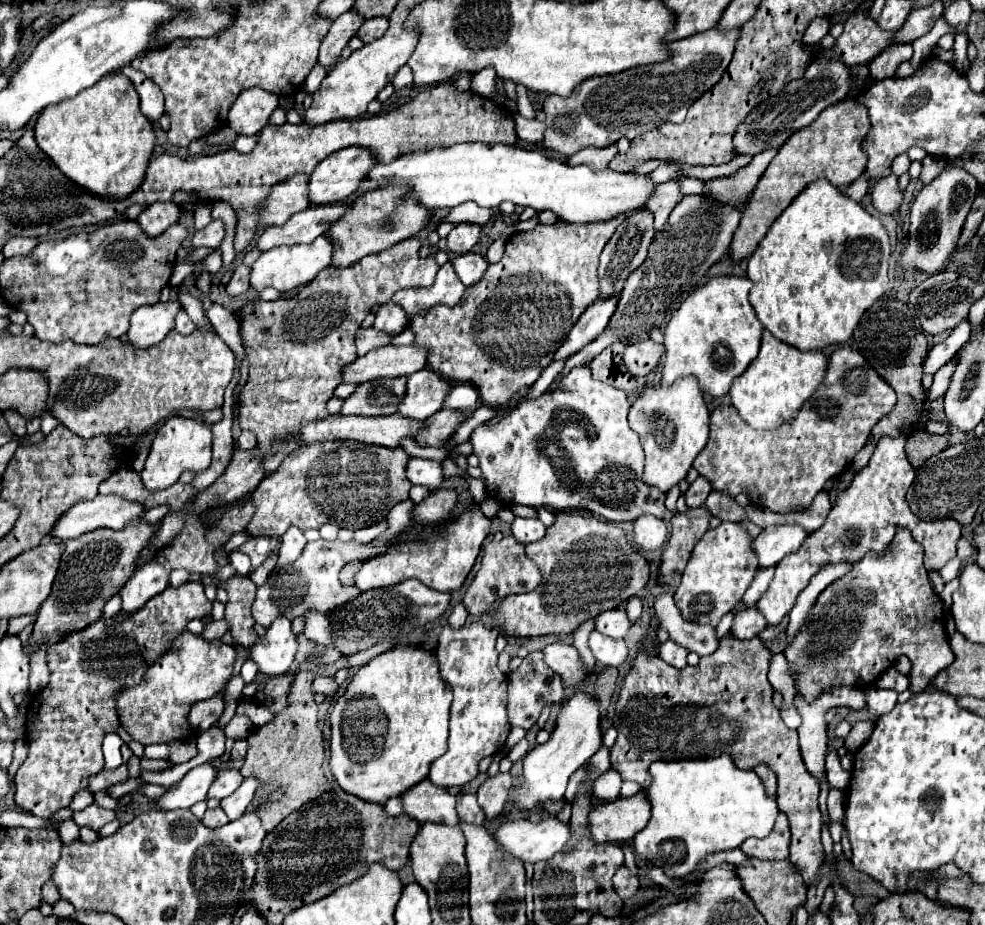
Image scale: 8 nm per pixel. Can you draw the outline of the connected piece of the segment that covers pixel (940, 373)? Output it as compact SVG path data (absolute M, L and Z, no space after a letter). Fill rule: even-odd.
M958 353L954 356L952 361L944 365L944 367L941 367L934 374L933 383L931 387L927 389L927 405L930 405L932 401L935 401L947 391L948 385L950 383L950 377L952 376L952 373L955 369L957 359Z

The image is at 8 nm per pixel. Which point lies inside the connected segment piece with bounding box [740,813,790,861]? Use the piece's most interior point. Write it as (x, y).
(774, 847)

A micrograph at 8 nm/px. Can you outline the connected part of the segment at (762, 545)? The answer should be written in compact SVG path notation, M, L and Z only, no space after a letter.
M798 523L766 527L754 539L754 551L758 555L760 569L776 565L786 555L798 551L798 547L804 543L806 537L808 537L808 531Z

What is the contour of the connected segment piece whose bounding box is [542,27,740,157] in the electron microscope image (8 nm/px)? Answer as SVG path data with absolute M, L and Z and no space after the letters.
M710 29L680 41L670 43L674 55L664 63L634 67L616 75L592 77L582 81L570 97L548 95L544 99L546 133L544 147L554 149L566 157L586 147L608 147L620 137L634 139L658 125L672 121L682 123L688 107L712 89L724 75L738 41L740 29Z

